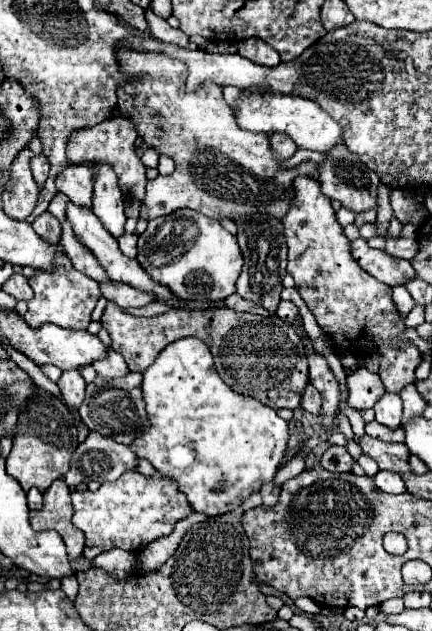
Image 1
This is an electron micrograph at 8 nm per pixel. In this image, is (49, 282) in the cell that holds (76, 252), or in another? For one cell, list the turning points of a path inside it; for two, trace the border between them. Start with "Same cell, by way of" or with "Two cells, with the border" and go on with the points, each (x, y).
Two cells, with the border (62, 251), (66, 253), (66, 256), (71, 260), (73, 267), (77, 271), (81, 271), (81, 273), (98, 281), (100, 284)

